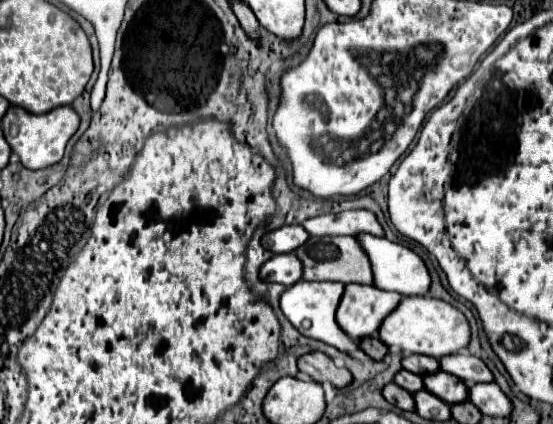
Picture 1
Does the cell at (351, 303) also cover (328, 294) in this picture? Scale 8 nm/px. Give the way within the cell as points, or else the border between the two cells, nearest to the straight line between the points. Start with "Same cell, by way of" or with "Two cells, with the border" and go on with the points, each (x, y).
Two cells, with the border (345, 286), (345, 291), (343, 297), (341, 298), (336, 313), (336, 321), (340, 324), (340, 327), (352, 339), (354, 339), (354, 341), (359, 342)

